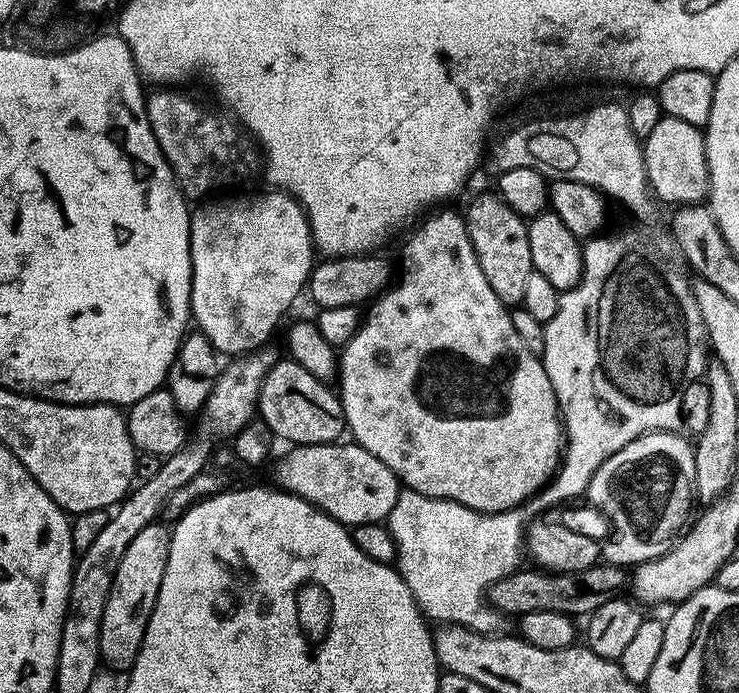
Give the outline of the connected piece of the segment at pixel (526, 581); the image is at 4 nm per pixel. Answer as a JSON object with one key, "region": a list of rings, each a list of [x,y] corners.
{"region":[[[598,562],[581,572],[549,572],[517,570],[498,578],[487,590],[486,599],[497,612],[505,617],[519,618],[532,611],[558,611],[567,614],[591,614],[602,602],[613,599],[620,587],[625,587],[626,572],[611,562]]]}

